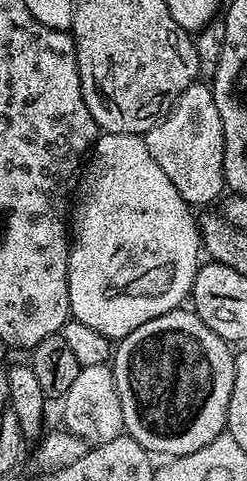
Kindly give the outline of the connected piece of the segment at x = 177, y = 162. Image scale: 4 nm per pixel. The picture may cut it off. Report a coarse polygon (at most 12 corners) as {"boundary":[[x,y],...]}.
{"boundary":[[195,81],[145,132],[191,205],[226,187],[214,92]]}

